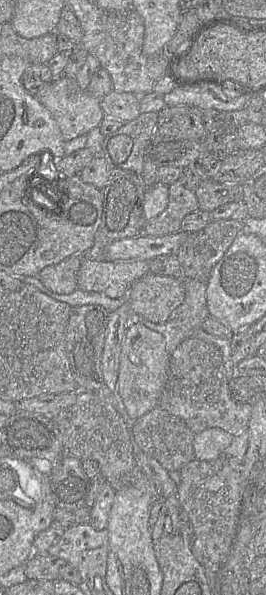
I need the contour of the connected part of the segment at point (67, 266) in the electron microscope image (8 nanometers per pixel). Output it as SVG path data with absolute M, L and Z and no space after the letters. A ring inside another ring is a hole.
M71 255L56 265L44 268L38 275L47 289L57 294L70 294L78 289L77 275L83 255Z

